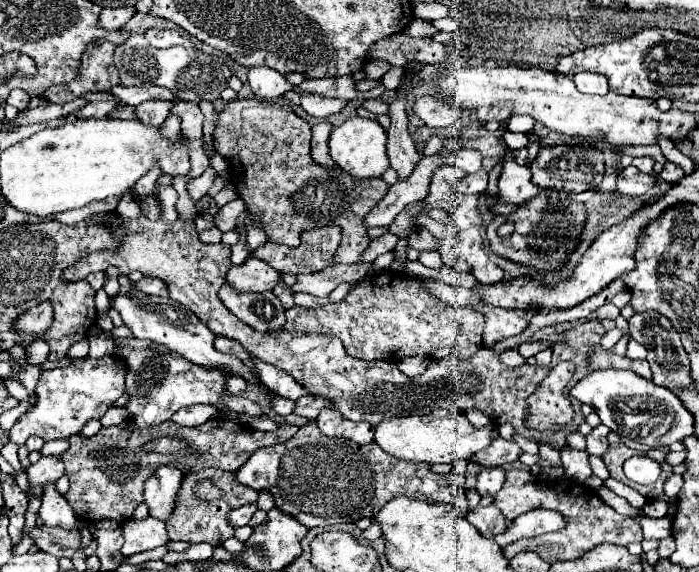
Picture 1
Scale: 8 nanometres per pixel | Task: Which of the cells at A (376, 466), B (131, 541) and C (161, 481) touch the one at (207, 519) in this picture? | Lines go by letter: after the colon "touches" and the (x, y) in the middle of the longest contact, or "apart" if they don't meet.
A: touches (242, 484)
B: touches (166, 531)
C: touches (177, 499)

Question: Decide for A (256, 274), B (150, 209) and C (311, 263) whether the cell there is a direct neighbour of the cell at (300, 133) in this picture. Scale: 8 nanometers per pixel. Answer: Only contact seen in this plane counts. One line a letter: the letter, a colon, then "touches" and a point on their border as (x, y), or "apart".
A: apart
B: apart
C: touches (311, 229)

